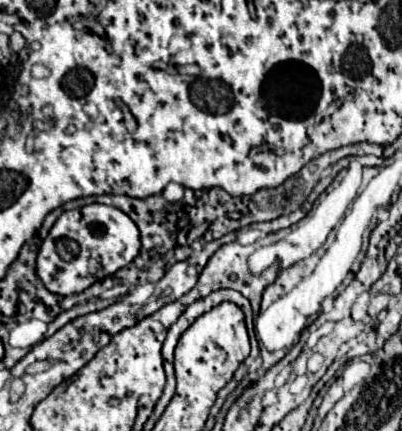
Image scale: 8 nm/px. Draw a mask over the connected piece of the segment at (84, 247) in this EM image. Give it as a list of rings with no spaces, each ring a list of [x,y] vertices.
[[[92,203],[82,209],[64,211],[48,237],[42,241],[36,257],[36,273],[48,291],[56,295],[74,295],[92,283],[126,267],[140,251],[140,233],[136,223],[116,207]]]

